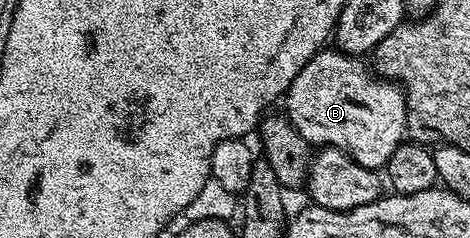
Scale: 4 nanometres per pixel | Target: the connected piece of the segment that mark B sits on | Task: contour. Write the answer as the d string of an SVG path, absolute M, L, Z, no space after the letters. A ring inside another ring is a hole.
M338 49L318 51L318 53L307 62L305 69L301 69L301 73L297 73L297 77L293 77L293 81L289 85L285 96L285 104L287 103L285 116L312 148L322 149L324 147L336 147L338 151L344 151L346 155L351 156L353 161L357 161L357 165L365 165L372 169L383 169L386 168L389 157L393 157L393 153L405 142L405 136L407 135L407 99L403 95L402 86L380 77L368 64L367 68L363 62L364 60L360 58L360 56L349 55L347 52Z

